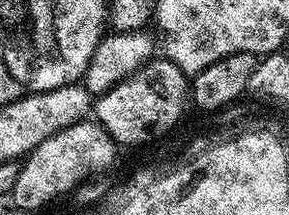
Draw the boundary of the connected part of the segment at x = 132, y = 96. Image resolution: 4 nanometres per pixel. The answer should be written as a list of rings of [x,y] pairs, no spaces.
[[[154,57],[148,61],[150,71],[141,66],[132,75],[125,77],[126,87],[113,86],[114,95],[99,96],[99,123],[119,146],[138,145],[160,131],[172,128],[180,119],[184,105],[188,103],[188,79],[170,59]]]

